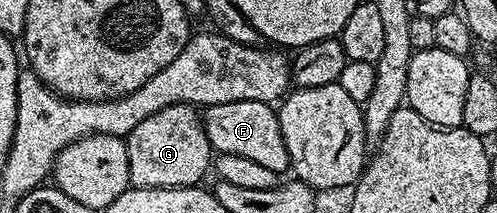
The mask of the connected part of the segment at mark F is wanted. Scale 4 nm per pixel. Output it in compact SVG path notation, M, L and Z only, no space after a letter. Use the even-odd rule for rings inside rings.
M268 102L221 103L210 106L204 113L207 114L202 114L201 117L203 129L216 154L245 155L245 159L253 159L253 163L261 163L261 167L269 167L269 171L280 175L290 170L291 160L285 139L281 135L279 115Z

